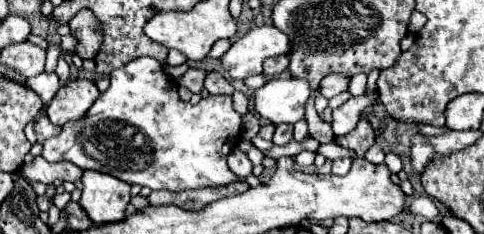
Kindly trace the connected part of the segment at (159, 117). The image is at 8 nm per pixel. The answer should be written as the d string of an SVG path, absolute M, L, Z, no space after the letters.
M139 57L123 65L123 69L115 69L109 79L109 89L99 95L99 99L91 105L81 121L65 123L57 137L51 137L43 143L41 155L49 163L71 161L81 169L109 173L129 185L169 191L229 185L237 181L237 175L227 167L225 161L233 149L233 141L237 143L241 133L241 115L235 113L229 95L201 99L197 105L185 103L179 99L177 85L165 77L163 65L151 57Z

